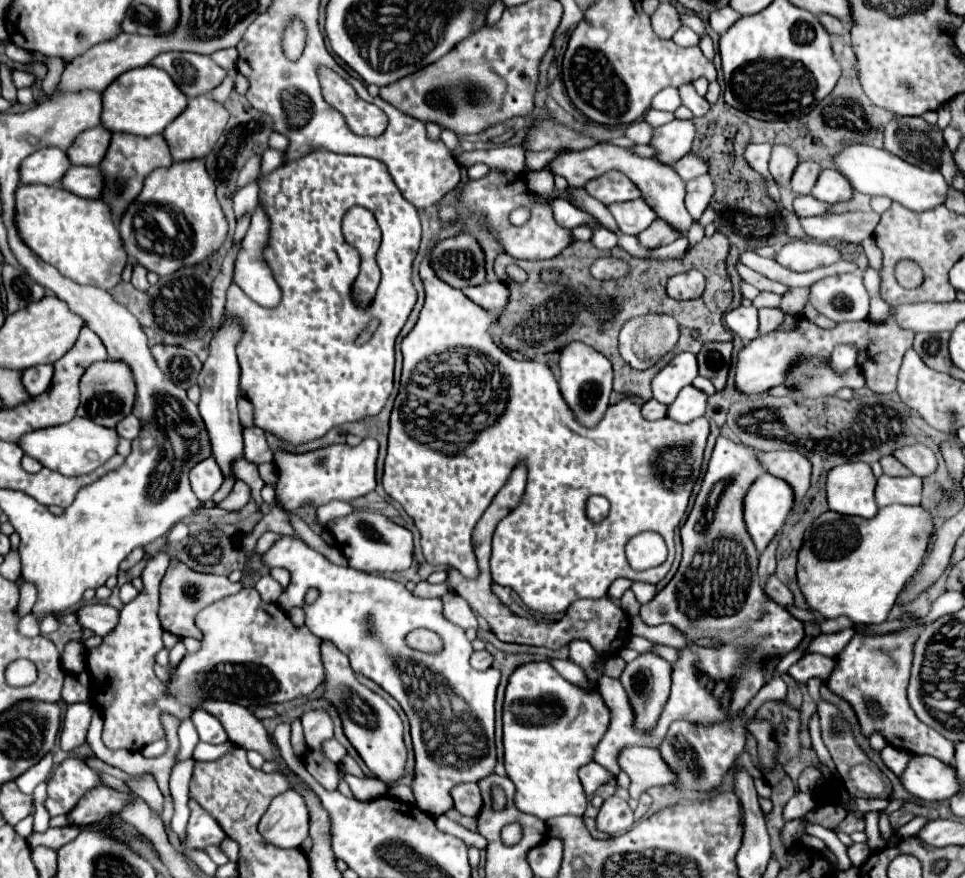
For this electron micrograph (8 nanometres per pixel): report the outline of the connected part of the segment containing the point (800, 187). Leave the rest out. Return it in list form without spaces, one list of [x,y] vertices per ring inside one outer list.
[[[800,162],[792,176],[792,190],[798,194],[810,194],[812,186],[820,176],[820,170],[822,166],[816,162]]]

